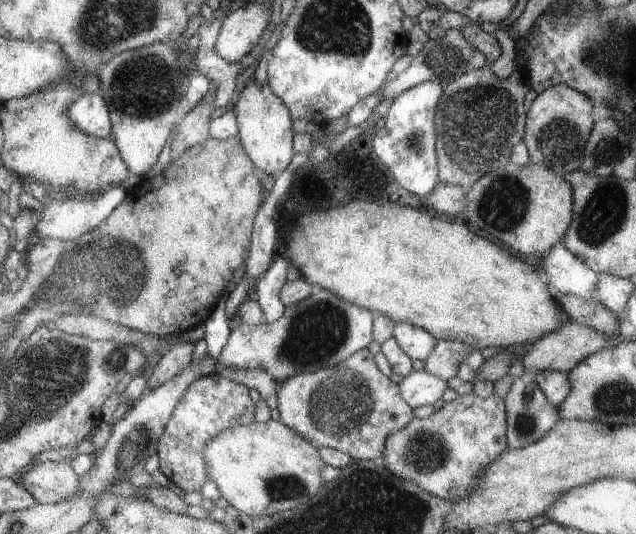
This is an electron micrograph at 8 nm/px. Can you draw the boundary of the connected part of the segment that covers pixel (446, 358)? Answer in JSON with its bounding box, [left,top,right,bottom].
[423,339,471,380]

